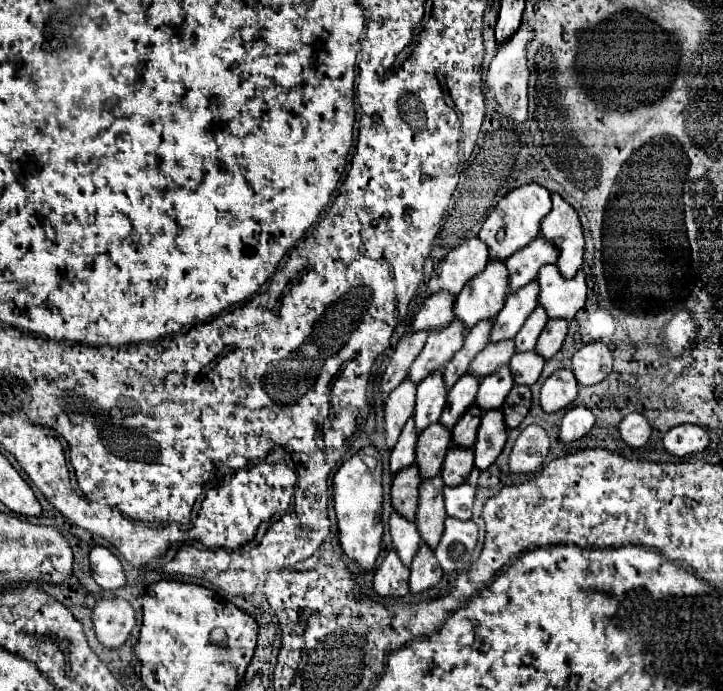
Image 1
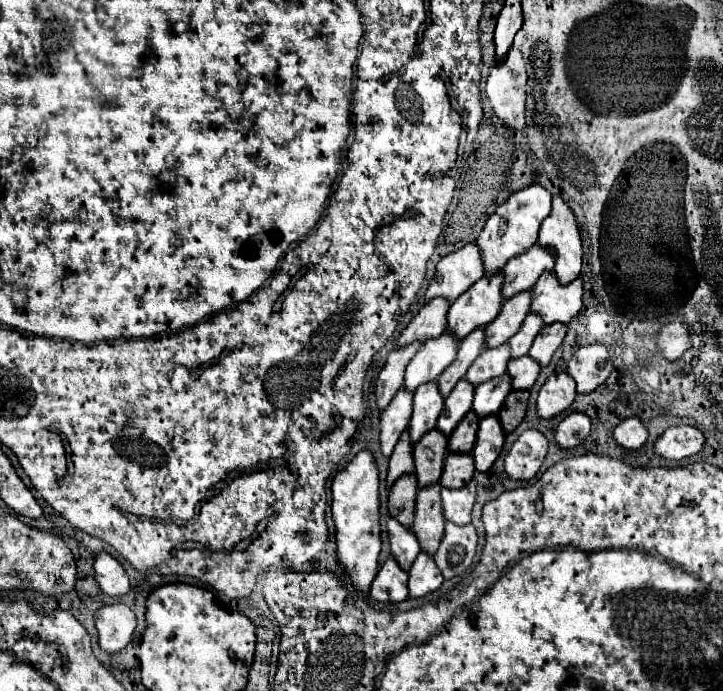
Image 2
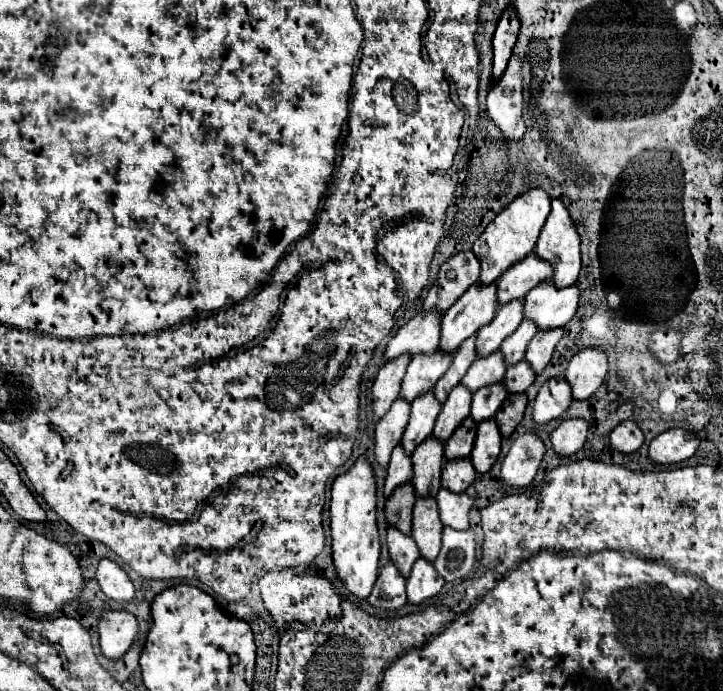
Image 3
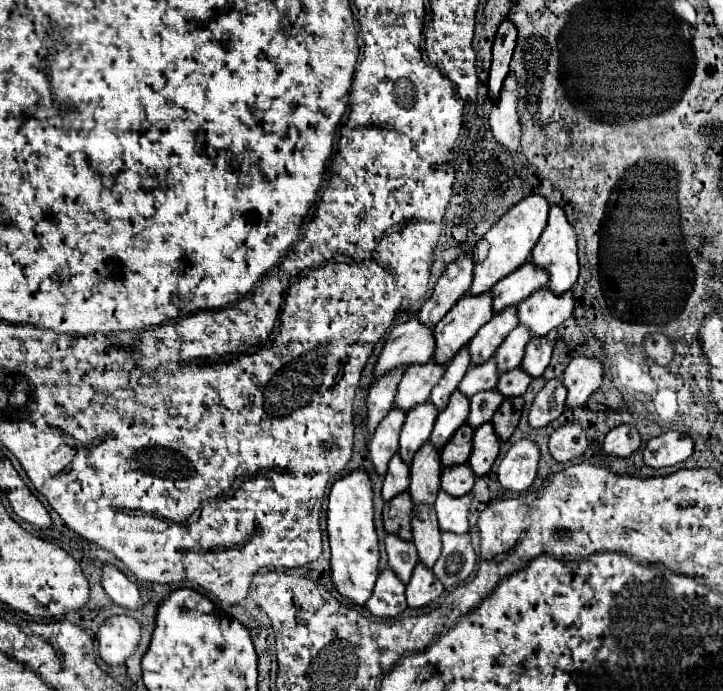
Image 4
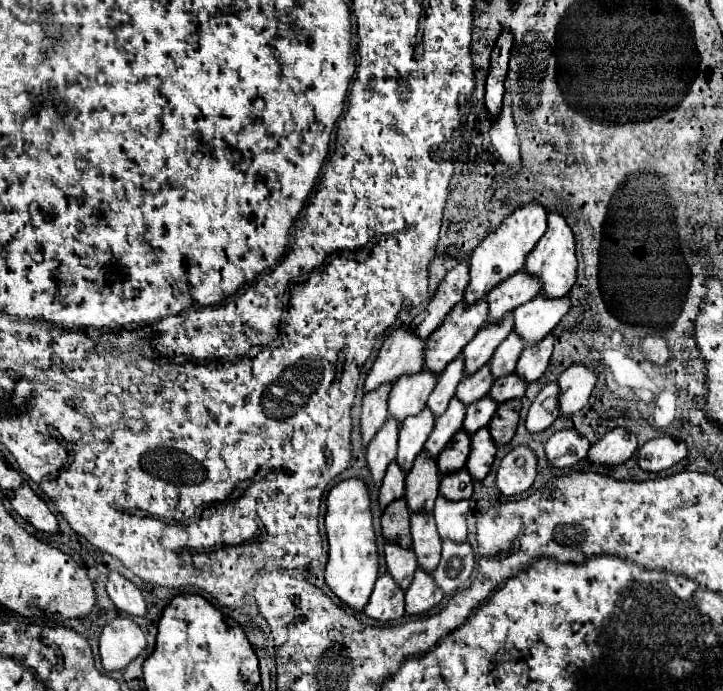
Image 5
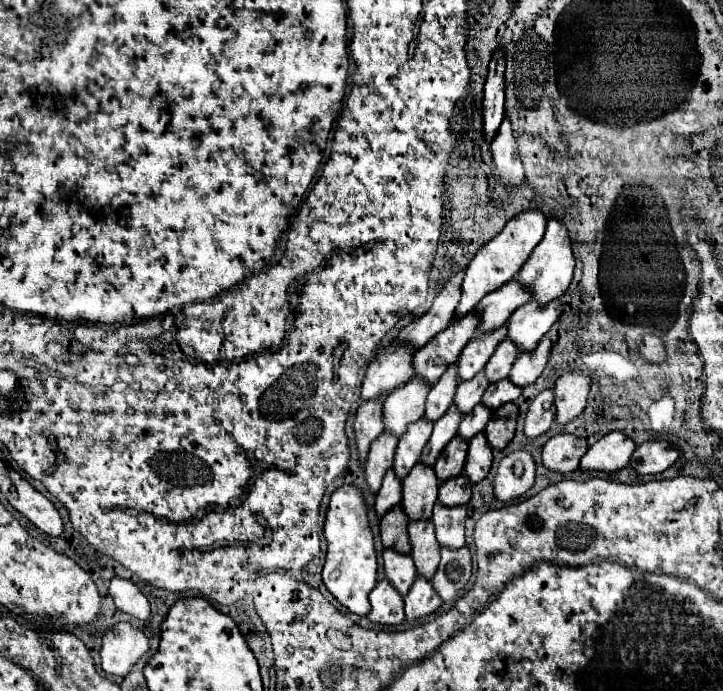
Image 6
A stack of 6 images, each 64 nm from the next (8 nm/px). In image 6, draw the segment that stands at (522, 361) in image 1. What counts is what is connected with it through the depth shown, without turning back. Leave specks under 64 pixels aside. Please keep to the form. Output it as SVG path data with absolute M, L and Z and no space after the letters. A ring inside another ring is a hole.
M508 378L506 380L500 380L496 384L490 384L482 396L482 404L488 406L490 410L496 410L500 408L502 404L508 404L508 402L514 402L518 400L522 394L522 388L516 388L516 384L512 384Z

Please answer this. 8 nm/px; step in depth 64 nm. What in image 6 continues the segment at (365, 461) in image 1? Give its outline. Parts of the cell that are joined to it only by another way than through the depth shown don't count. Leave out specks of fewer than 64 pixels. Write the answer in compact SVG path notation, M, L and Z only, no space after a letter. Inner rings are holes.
M342 486L330 498L330 508L324 522L324 536L328 542L322 580L330 594L358 616L368 616L368 594L376 586L376 552L366 518L366 506L356 486Z

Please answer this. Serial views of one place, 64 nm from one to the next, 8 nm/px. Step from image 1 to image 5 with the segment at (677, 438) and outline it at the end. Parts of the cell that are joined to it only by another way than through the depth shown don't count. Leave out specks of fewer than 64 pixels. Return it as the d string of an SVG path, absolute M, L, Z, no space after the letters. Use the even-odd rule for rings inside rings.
M660 436L638 448L636 462L646 472L660 472L678 464L686 454L688 450L684 442L678 442L670 436Z

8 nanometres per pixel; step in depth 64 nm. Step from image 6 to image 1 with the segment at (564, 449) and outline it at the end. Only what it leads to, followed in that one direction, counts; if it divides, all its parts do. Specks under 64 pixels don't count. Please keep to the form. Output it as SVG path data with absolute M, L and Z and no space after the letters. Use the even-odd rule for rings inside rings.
M574 406L562 418L562 424L560 424L560 440L562 442L580 440L582 436L586 436L590 432L592 426L594 426L592 412L588 408L584 408L584 406Z

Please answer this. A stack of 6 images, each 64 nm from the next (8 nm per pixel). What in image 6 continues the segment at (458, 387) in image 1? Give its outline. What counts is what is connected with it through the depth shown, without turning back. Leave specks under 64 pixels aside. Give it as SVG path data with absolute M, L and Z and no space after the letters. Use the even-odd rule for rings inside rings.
M450 406L448 412L434 424L434 432L432 432L432 438L428 440L422 456L420 456L420 462L422 464L428 464L428 466L434 466L436 458L440 456L440 452L444 450L444 446L456 436L456 428L460 424L462 416L458 412L456 406Z

